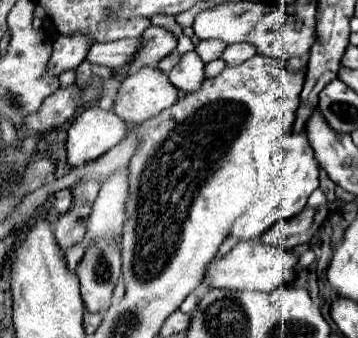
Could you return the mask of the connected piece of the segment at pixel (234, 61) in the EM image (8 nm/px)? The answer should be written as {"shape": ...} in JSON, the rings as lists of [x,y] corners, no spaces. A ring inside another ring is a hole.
{"shape":[[[228,45],[222,53],[222,59],[226,61],[228,67],[234,67],[244,63],[252,55],[256,55],[256,49],[252,49],[252,45]]]}

